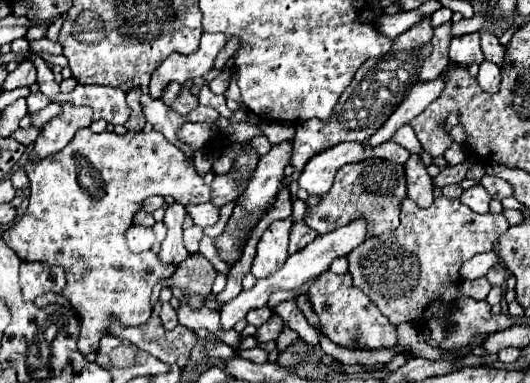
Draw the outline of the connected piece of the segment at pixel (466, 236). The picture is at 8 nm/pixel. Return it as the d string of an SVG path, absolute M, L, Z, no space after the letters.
M409 197L403 199L401 203L401 225L387 235L379 235L373 239L365 239L357 249L353 249L347 259L349 259L349 273L353 277L353 283L369 297L373 303L391 319L393 325L401 323L415 323L419 319L431 321L431 319L441 319L449 323L449 329L445 331L445 341L441 343L441 349L463 349L473 343L475 337L485 337L491 335L493 331L503 331L513 325L513 319L509 315L493 315L491 309L487 307L485 301L477 301L473 297L461 295L461 265L469 261L471 257L479 253L487 253L495 247L497 239L509 229L509 223L503 215L479 215L469 211L459 199L445 199L445 197L435 197L435 201L427 207L421 209L413 205Z

